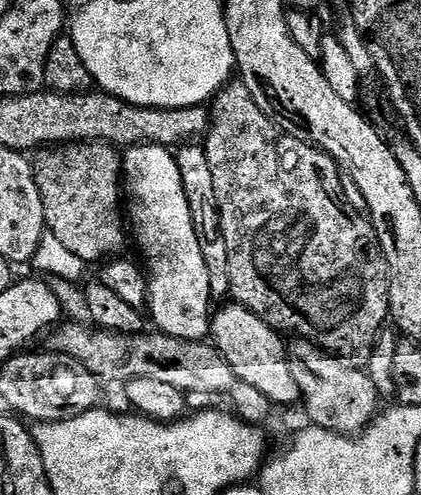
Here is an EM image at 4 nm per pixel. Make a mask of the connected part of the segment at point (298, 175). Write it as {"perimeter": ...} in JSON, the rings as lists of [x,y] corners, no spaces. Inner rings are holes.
{"perimeter":[[[234,79],[218,90],[212,101],[212,116],[209,130],[204,137],[204,148],[208,155],[208,167],[212,167],[212,184],[216,186],[216,203],[220,215],[220,240],[226,244],[228,263],[226,276],[230,278],[229,296],[237,304],[250,313],[255,313],[260,320],[268,323],[279,333],[289,335],[298,333],[299,338],[313,341],[319,349],[333,353],[339,359],[354,359],[350,357],[365,358],[373,350],[375,341],[383,332],[382,324],[390,317],[390,296],[388,295],[388,278],[386,276],[386,260],[382,257],[382,249],[378,245],[378,232],[361,212],[353,213],[350,210],[348,190],[343,184],[343,174],[331,157],[321,149],[314,148],[309,141],[285,133],[265,113],[264,110],[248,95],[248,87],[242,85],[241,80]]]}

